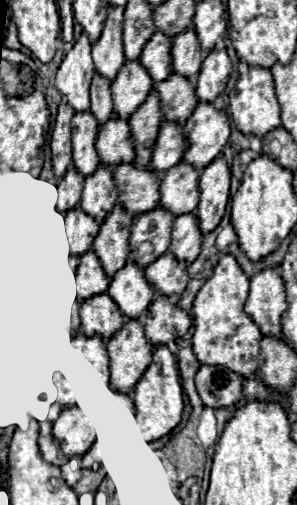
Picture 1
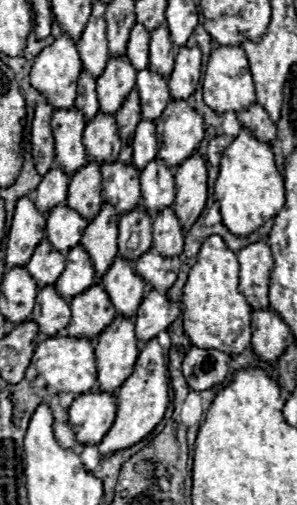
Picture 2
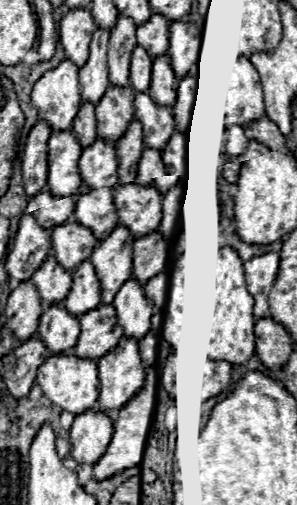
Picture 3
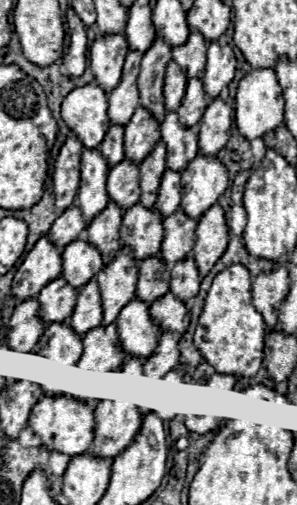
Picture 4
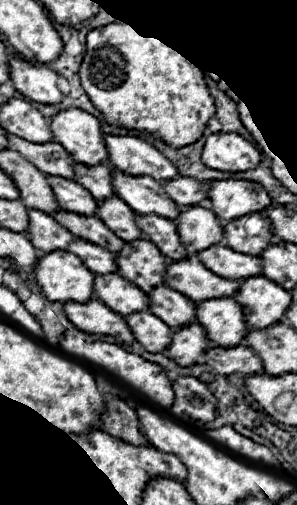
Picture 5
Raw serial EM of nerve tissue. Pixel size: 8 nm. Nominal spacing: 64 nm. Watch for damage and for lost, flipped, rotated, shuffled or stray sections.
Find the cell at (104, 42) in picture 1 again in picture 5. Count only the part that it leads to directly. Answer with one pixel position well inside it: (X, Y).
(50, 158)

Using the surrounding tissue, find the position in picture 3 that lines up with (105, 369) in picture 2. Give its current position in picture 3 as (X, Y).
(107, 381)

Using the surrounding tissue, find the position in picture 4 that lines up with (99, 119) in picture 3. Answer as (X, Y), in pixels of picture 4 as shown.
(128, 132)

